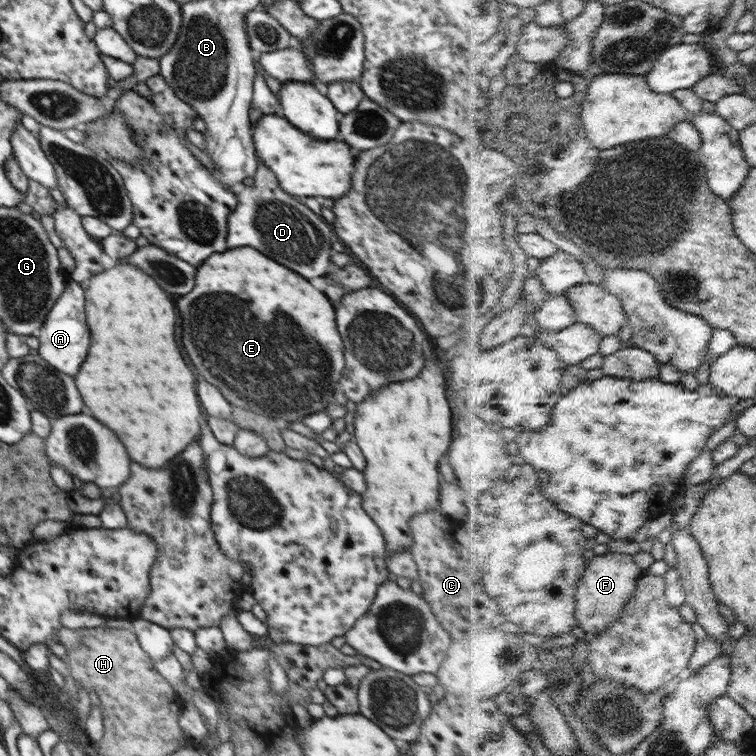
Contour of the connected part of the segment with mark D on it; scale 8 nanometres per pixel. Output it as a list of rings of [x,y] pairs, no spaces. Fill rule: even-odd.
[[[259,163],[254,179],[252,186],[254,190],[242,192],[242,196],[246,198],[250,194],[248,206],[260,206],[260,208],[240,208],[240,194],[236,196],[238,198],[236,209],[227,219],[228,248],[252,246],[264,256],[278,260],[278,264],[284,264],[286,268],[302,274],[304,278],[326,275],[332,266],[330,261],[332,238],[336,239],[337,236],[333,227],[307,208],[302,199],[286,194],[284,188],[278,184],[274,172],[266,164]]]

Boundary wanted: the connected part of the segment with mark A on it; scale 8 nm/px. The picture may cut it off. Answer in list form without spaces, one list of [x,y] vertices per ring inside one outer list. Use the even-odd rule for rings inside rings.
[[[76,281],[68,282],[66,289],[56,299],[46,320],[36,332],[40,342],[39,356],[51,367],[64,372],[64,374],[70,374],[70,376],[76,376],[80,364],[86,358],[88,346],[90,346],[90,332],[88,332],[88,324],[84,320],[84,306],[85,291]]]

